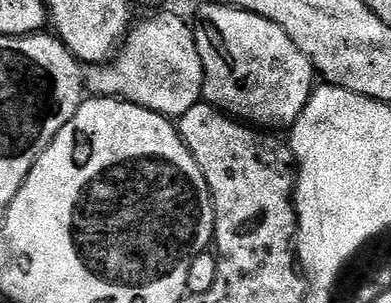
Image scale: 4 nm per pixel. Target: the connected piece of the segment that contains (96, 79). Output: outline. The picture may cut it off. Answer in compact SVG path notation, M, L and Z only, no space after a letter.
M153 16L150 20L134 23L121 45L121 51L108 64L93 66L85 76L86 89L97 98L117 98L128 100L160 116L180 118L191 110L191 106L202 103L205 91L205 71L203 58L199 58L199 46L193 37L193 29L177 16Z

